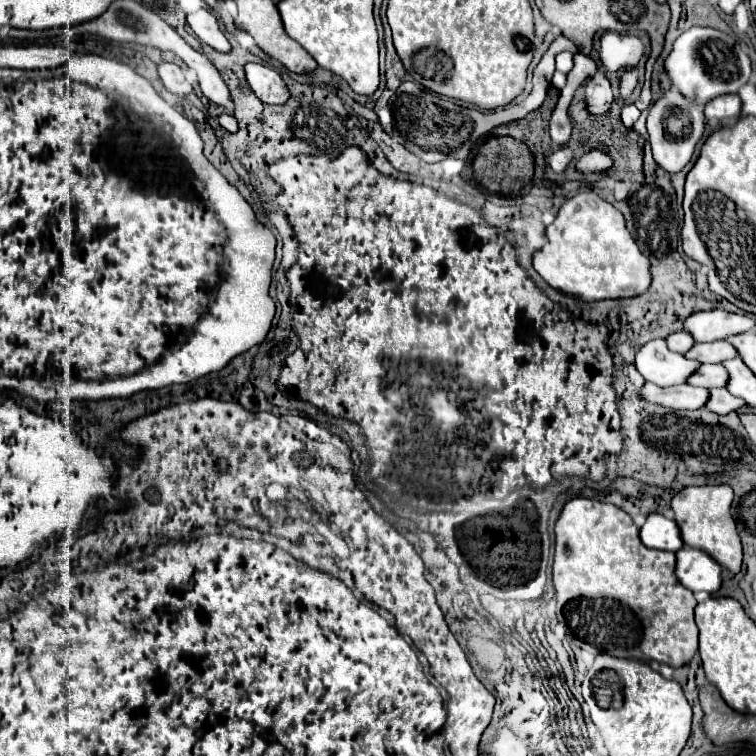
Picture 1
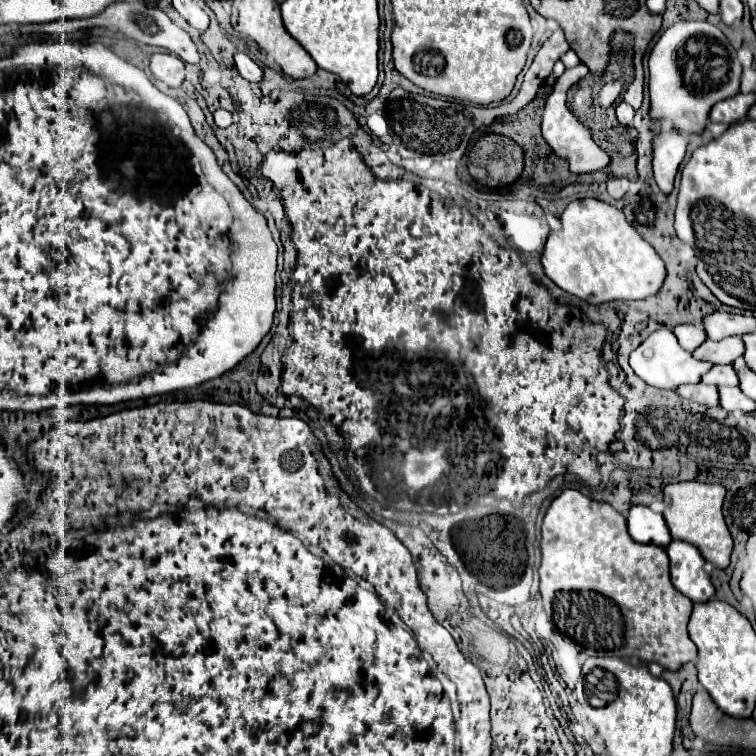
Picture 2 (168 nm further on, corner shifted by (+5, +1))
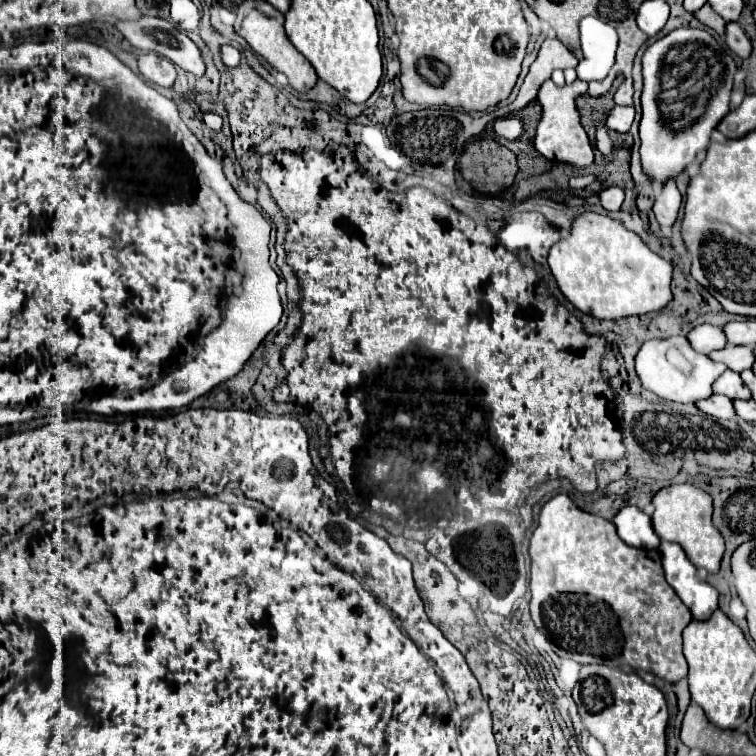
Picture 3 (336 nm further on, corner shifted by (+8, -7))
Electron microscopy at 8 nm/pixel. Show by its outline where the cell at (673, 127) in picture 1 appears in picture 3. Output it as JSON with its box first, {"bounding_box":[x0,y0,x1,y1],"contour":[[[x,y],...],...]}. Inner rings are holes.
{"bounding_box":[653,182,681,228],"contour":[[[665,182],[665,186],[659,186],[653,212],[661,224],[661,228],[671,228],[677,220],[677,212],[681,208],[681,194],[677,190],[675,182]]]}

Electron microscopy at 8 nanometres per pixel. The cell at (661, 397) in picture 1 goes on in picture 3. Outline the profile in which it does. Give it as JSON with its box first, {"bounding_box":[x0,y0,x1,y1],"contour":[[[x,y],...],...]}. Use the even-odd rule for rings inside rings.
{"bounding_box":[695,394,735,418],"contour":[[[711,394],[705,400],[697,400],[695,406],[713,418],[733,418],[735,416],[731,400],[721,394]]]}

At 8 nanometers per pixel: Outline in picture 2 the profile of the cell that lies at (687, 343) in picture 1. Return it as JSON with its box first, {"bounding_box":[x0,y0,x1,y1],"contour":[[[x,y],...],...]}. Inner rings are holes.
{"bounding_box":[674,324,708,352],"contour":[[[680,324],[674,328],[674,334],[676,334],[680,346],[684,346],[684,350],[688,350],[688,352],[696,350],[708,338],[704,326],[694,326],[694,324]]]}

